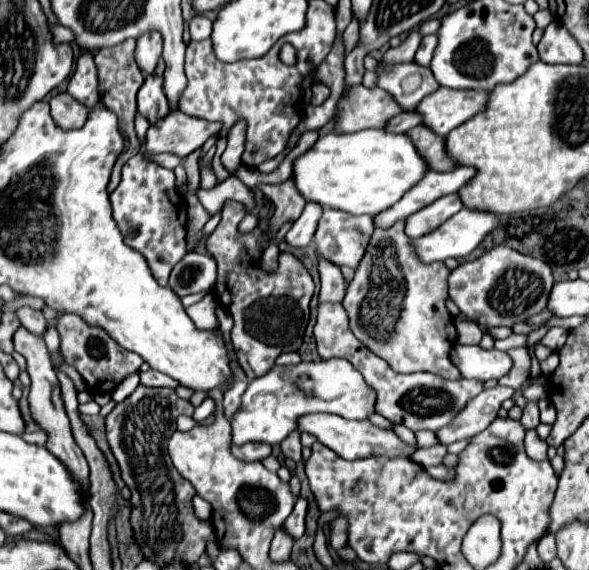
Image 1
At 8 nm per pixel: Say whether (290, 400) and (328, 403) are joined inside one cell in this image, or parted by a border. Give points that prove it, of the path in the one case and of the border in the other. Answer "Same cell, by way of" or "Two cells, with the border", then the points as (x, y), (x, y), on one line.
Same cell, by way of (327, 404)

